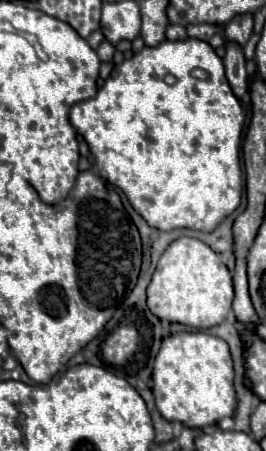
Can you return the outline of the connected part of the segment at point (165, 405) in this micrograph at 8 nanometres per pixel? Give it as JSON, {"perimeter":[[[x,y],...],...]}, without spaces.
{"perimeter":[[[178,331],[162,341],[154,363],[156,407],[168,421],[182,421],[188,427],[214,425],[230,417],[236,407],[234,367],[228,343],[204,331]]]}

